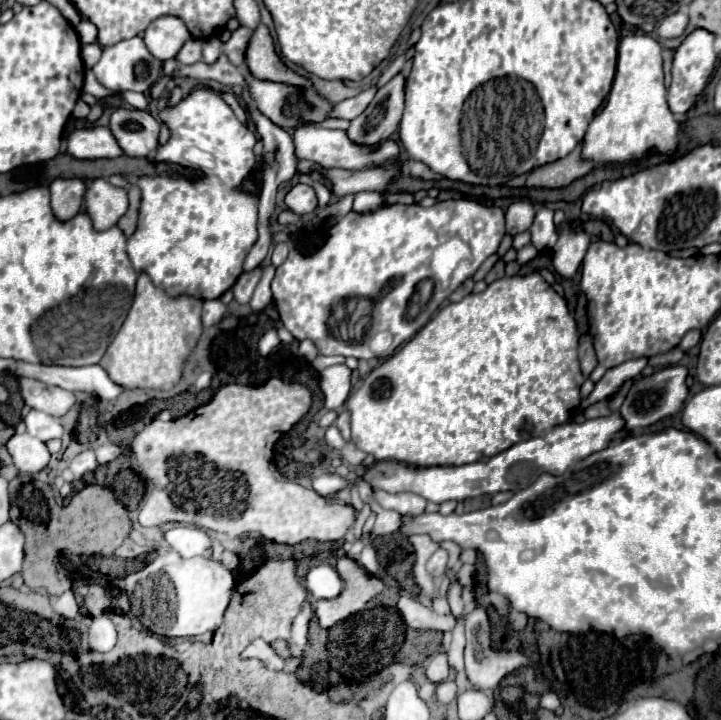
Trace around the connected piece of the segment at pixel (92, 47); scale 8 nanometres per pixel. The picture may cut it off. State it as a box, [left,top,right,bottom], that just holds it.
[82,44,102,68]

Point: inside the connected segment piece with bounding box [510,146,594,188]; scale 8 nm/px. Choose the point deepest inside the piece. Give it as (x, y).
(558, 174)

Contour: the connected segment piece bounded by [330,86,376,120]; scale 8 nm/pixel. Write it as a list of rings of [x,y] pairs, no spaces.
[[[372,86],[372,88],[364,90],[364,92],[360,92],[358,96],[354,96],[354,98],[342,100],[342,102],[338,102],[338,104],[332,108],[330,116],[346,118],[346,120],[354,120],[356,116],[360,116],[360,114],[366,110],[366,106],[368,106],[370,100],[374,98],[374,94],[376,94],[376,88]]]

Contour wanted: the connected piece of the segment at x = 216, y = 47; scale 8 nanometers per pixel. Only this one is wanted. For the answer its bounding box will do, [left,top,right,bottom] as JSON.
[202,38,222,64]

